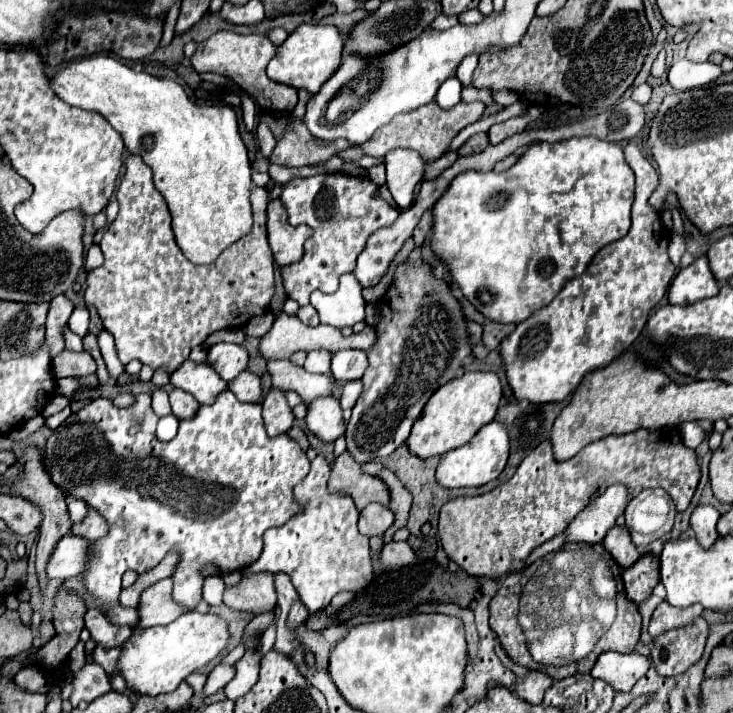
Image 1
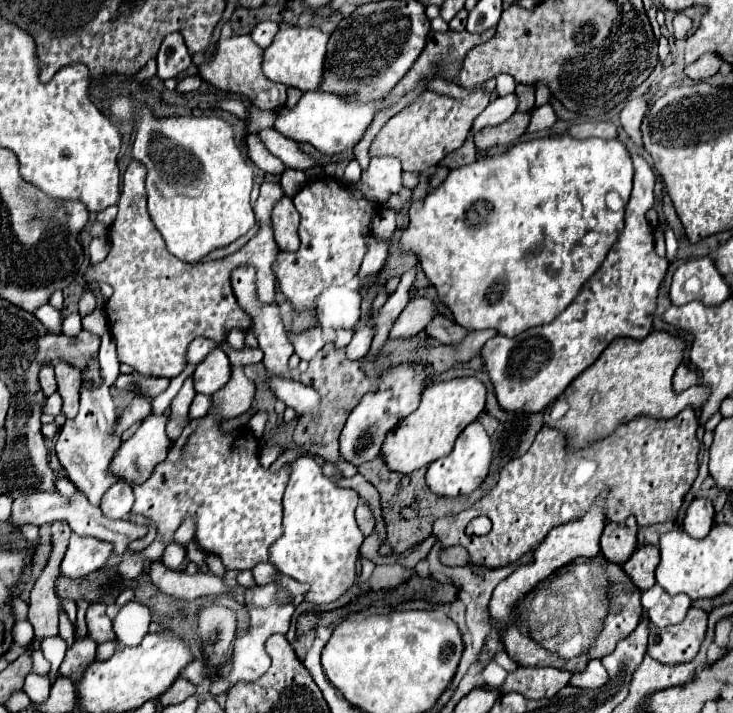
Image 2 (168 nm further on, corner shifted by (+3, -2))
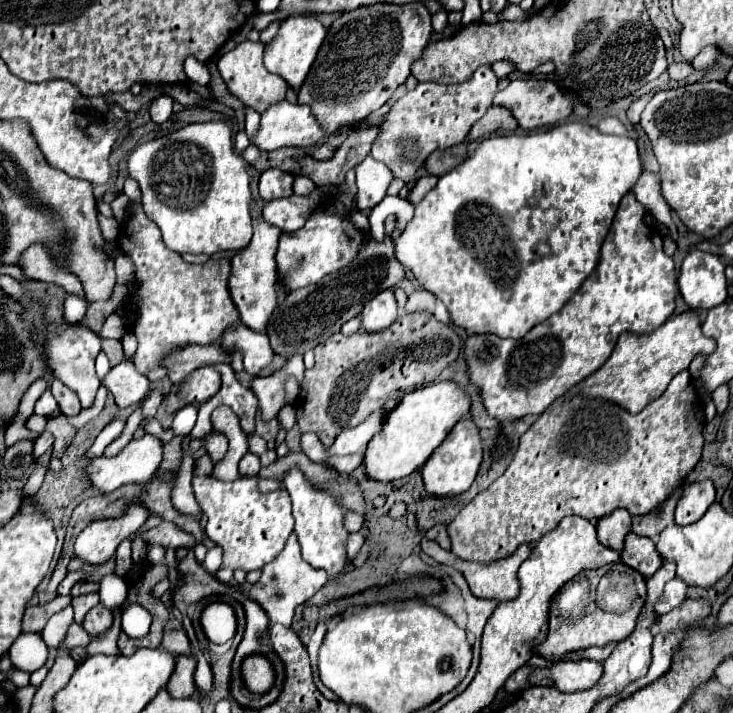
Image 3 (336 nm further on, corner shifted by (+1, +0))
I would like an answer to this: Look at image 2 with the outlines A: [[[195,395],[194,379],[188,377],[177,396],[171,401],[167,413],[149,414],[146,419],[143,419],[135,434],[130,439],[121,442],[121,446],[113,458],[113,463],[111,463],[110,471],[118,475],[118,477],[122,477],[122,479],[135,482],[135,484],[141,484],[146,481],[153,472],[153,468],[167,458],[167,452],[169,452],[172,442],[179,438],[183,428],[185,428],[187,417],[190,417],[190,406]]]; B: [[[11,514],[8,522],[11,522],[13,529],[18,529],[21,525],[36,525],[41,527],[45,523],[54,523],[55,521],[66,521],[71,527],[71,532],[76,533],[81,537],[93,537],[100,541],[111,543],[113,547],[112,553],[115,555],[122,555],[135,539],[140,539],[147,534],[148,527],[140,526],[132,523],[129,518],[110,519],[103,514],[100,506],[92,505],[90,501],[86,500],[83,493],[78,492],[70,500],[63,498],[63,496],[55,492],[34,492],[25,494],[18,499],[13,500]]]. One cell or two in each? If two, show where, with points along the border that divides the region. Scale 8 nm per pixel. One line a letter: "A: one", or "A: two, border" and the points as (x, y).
A: two, border (167, 413), (165, 434), (171, 442)
B: one

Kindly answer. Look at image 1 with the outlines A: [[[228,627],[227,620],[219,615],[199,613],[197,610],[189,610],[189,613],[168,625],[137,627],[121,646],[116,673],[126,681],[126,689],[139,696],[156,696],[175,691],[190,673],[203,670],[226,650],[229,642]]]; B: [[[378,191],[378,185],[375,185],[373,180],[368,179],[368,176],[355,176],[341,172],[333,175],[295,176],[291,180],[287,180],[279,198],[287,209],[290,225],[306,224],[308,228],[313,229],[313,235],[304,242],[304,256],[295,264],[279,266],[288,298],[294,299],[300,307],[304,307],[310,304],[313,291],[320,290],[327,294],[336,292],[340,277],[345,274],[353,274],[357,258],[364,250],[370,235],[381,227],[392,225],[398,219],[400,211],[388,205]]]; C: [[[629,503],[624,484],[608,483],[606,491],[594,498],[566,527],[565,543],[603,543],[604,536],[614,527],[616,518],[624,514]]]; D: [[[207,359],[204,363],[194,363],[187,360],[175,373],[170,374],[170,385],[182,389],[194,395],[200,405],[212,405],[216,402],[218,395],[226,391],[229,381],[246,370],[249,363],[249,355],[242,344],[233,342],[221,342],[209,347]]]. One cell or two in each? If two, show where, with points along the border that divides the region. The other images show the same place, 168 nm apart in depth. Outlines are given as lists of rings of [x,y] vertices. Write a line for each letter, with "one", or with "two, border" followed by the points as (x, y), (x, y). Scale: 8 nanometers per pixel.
A: one
B: one
C: one
D: two, border (205, 361), (216, 373), (227, 382)

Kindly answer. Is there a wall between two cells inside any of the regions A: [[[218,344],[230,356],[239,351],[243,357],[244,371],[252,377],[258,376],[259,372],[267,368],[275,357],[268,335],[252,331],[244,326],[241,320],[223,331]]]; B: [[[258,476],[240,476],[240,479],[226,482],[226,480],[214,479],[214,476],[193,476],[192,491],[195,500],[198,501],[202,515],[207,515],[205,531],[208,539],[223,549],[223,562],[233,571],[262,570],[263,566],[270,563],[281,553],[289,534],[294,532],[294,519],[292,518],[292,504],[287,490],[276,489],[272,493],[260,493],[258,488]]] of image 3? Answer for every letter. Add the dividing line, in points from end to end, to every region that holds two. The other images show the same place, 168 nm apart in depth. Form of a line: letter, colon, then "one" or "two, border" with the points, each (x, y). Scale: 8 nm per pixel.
A: one
B: one

